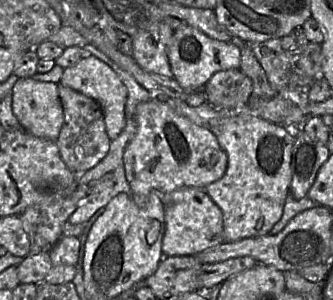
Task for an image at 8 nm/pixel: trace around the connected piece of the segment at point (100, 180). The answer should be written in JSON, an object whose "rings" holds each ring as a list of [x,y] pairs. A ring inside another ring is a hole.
{"rings":[[[87,43],[84,49],[110,66],[126,86],[127,100],[125,104],[125,128],[117,138],[111,140],[106,156],[96,166],[80,175],[77,188],[73,192],[73,198],[75,198],[75,202],[78,201],[78,207],[68,219],[71,224],[86,223],[86,221],[88,221],[99,209],[104,208],[116,195],[119,193],[129,193],[129,184],[125,175],[123,154],[127,145],[133,139],[137,131],[137,105],[153,98],[149,91],[142,87],[132,75],[119,67],[113,60],[111,60],[94,45]]]}

